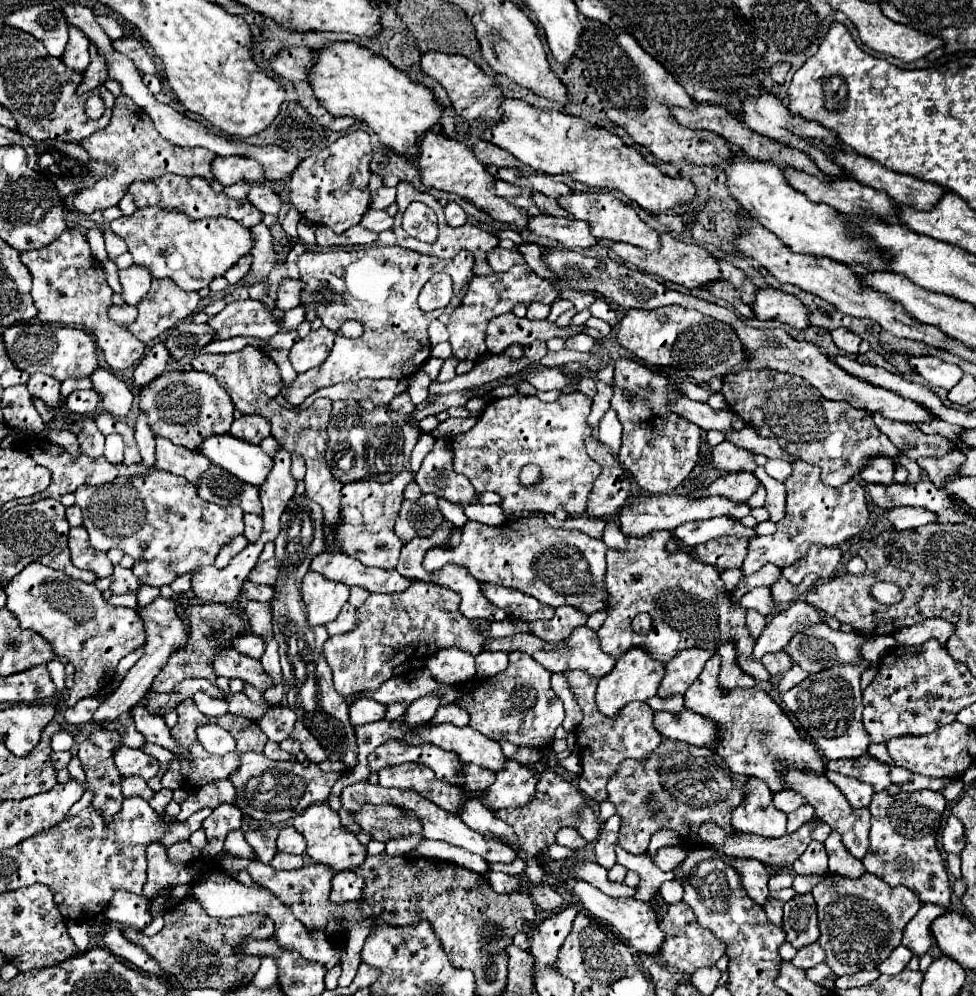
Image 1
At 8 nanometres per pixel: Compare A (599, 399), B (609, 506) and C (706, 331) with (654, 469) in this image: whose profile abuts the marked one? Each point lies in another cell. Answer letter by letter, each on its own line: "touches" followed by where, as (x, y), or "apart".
A: touches (611, 397)
B: touches (620, 462)
C: touches (655, 367)

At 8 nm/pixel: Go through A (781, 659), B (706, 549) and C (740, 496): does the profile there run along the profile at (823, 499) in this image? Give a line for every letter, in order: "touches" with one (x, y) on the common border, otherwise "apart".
A: apart
B: touches (746, 553)
C: apart

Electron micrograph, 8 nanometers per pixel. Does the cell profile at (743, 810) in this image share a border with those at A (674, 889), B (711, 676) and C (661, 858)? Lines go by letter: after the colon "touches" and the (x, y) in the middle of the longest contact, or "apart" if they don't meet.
A: apart
B: touches (763, 782)
C: apart

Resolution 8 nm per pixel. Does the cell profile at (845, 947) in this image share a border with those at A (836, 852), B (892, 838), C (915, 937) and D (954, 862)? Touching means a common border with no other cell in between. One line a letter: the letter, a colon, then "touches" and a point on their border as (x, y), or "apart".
A: touches (847, 876)
B: touches (896, 886)
C: touches (908, 922)
D: apart

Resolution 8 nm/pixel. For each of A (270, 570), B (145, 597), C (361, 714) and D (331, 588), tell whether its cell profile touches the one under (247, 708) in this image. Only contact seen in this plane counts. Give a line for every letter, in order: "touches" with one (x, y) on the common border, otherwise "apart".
A: apart
B: apart
C: apart
D: apart

